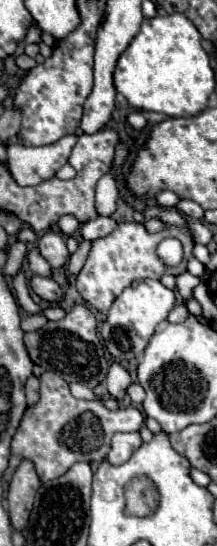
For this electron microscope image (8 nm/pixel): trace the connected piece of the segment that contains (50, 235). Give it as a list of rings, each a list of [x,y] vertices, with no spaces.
[[[46,231],[38,239],[38,249],[44,255],[44,259],[50,263],[50,267],[64,267],[70,257],[66,243],[64,243],[64,237],[56,231]]]

